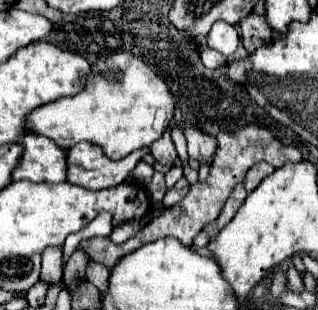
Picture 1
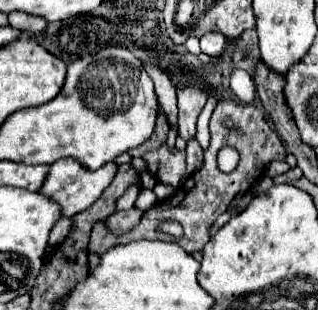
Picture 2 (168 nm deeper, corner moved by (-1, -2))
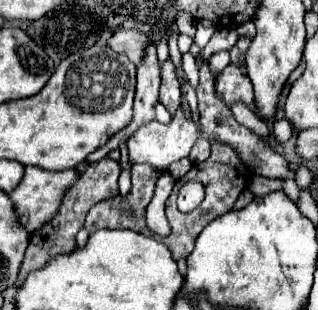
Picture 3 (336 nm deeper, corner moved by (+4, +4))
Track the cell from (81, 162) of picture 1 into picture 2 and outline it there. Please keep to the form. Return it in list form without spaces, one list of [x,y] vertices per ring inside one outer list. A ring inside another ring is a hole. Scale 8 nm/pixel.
[[[67,158],[67,160],[61,160],[61,162],[55,162],[51,168],[49,168],[49,174],[45,178],[45,184],[41,186],[39,194],[43,194],[45,198],[57,202],[61,206],[61,212],[65,218],[71,218],[75,216],[77,212],[81,210],[87,210],[99,196],[101,192],[109,186],[109,182],[113,180],[113,174],[117,172],[117,164],[115,162],[107,162],[105,166],[101,166],[99,170],[91,172],[87,168],[83,168],[77,160],[73,158]]]

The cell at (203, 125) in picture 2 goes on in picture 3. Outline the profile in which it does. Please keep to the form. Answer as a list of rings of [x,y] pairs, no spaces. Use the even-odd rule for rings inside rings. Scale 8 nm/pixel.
[[[219,51],[214,53],[209,59],[208,64],[210,64],[210,70],[212,74],[217,77],[224,68],[230,64],[230,54],[228,51]]]

